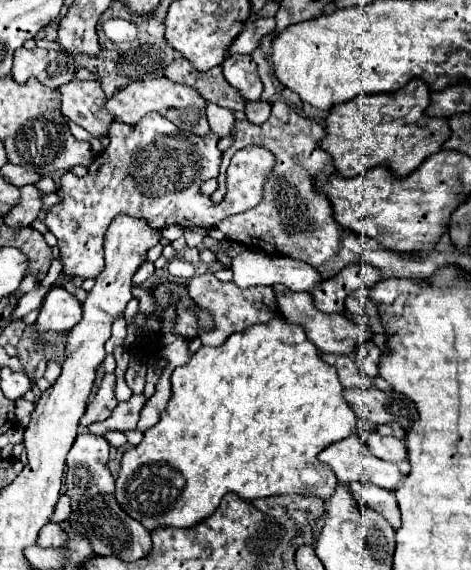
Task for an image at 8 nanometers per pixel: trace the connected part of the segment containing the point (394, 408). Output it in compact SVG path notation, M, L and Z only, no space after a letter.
M375 386L367 390L345 388L343 398L347 400L347 404L351 404L351 408L359 418L365 418L375 426L385 424L389 422L389 418L393 418L401 422L405 430L409 430L411 422L417 418L417 410L413 402L395 390L383 392Z

